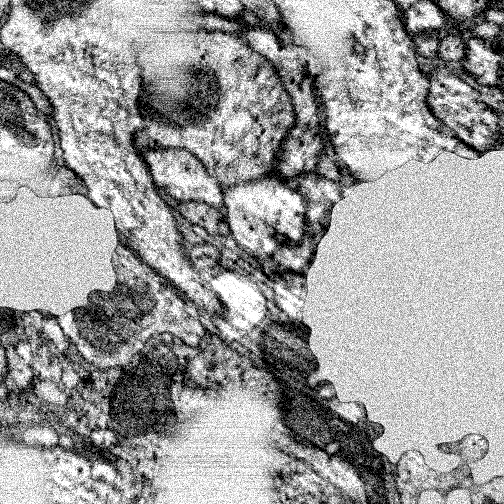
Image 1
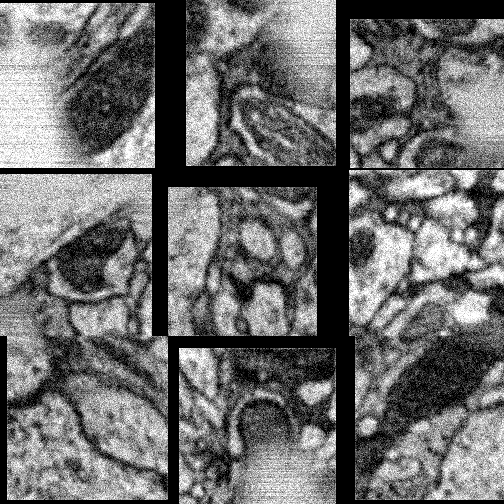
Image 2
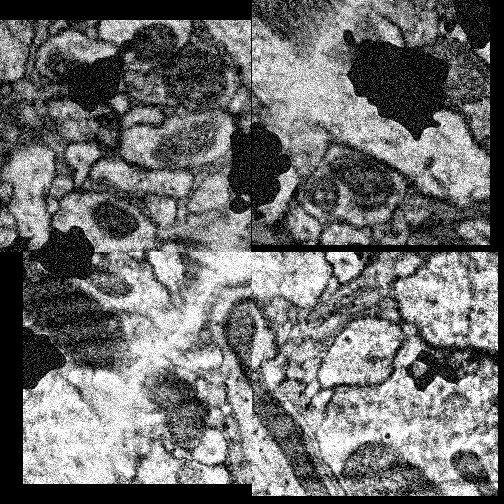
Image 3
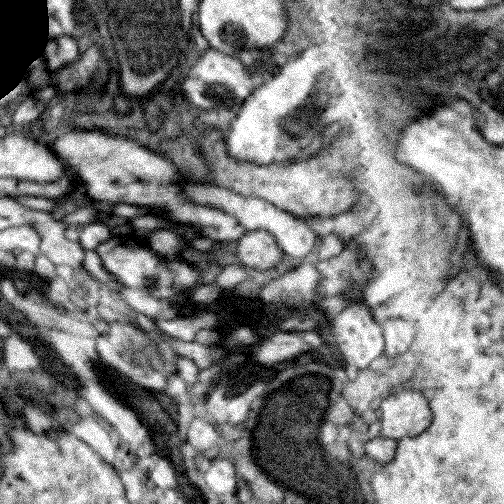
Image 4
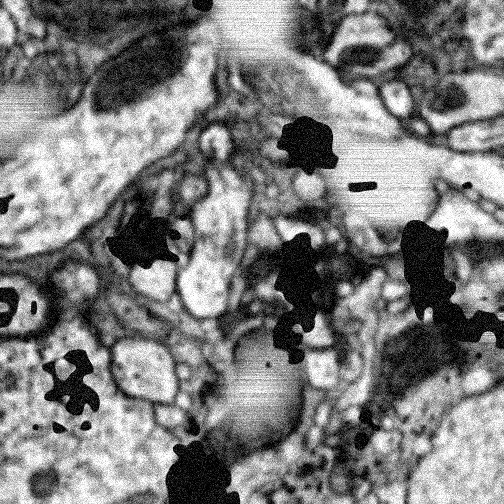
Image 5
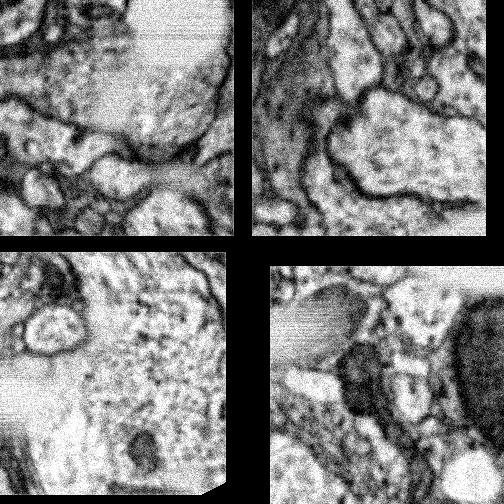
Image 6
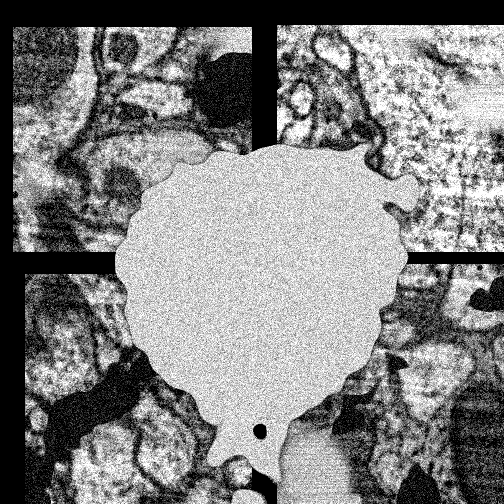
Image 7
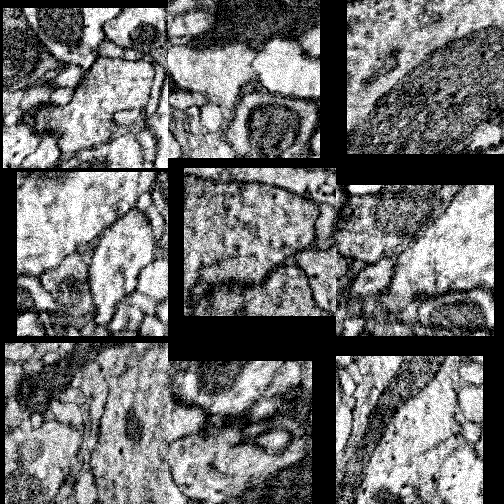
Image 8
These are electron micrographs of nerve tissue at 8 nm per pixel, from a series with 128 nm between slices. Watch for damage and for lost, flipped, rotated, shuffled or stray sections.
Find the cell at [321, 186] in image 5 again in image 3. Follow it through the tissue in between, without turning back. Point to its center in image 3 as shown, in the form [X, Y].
[214, 194]

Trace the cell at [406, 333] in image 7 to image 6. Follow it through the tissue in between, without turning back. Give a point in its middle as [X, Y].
[390, 272]

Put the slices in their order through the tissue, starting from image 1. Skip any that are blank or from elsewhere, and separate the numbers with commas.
1, 7, 6, 4, 5, 2, 3, 8

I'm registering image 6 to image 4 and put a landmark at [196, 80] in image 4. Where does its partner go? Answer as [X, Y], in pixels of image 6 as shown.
[55, 10]

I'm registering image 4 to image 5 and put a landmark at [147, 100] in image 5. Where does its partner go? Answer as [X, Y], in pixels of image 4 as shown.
[415, 110]

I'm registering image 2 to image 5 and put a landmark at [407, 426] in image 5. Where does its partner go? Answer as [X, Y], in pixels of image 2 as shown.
[419, 456]

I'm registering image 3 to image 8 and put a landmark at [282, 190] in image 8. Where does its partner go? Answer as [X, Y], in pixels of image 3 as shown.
[419, 263]

